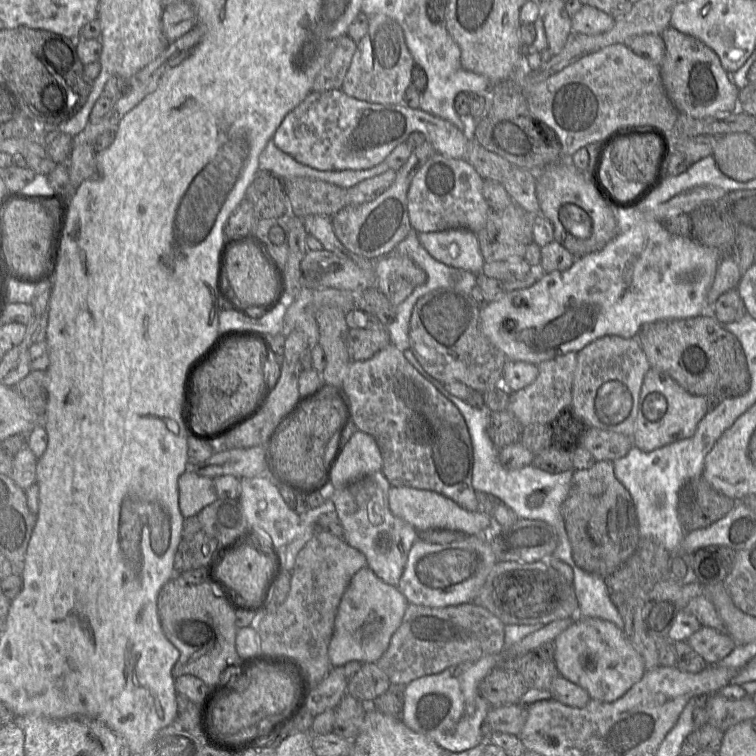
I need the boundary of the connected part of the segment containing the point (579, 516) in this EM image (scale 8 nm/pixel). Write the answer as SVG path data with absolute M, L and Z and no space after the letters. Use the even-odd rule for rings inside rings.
M596 461L588 469L575 470L560 512L574 562L603 579L622 565L640 542L636 507L630 493L615 477L613 461Z

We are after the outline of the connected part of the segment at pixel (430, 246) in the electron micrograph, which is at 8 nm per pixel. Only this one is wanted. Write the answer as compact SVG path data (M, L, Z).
M466 229L417 234L419 243L435 260L456 269L481 273L485 263L475 233Z

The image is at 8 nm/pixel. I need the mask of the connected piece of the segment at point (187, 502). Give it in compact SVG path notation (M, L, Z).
M188 468L178 479L179 509L188 518L218 499L213 479Z

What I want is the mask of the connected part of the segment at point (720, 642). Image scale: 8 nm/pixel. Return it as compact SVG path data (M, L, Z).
M701 626L686 642L708 665L717 664L736 646L725 631L707 626Z

